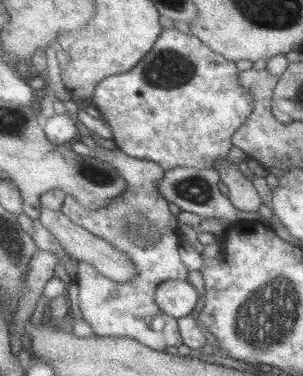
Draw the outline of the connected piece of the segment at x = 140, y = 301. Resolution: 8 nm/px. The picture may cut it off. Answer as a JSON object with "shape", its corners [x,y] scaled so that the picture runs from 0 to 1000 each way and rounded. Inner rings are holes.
{"shape":[[[267,375],[231,380],[228,391],[274,418],[314,418],[380,441],[406,463],[416,500],[353,551],[333,551],[320,561],[274,553],[274,545],[261,545],[221,516],[198,566],[416,673],[455,721],[432,750],[360,745],[314,715],[307,726],[251,726],[251,737],[261,737],[261,801],[277,851],[320,894],[432,899],[508,934],[545,936],[558,923],[591,926],[607,915],[587,848],[551,838],[515,809],[515,769],[528,753],[551,745],[617,745],[624,723],[591,684],[591,657],[604,641],[584,604],[587,577],[564,569],[551,527],[538,527],[515,495],[545,449],[508,428],[409,412],[393,396],[300,399]],[[373,779],[383,779],[383,793],[370,793]]]}

